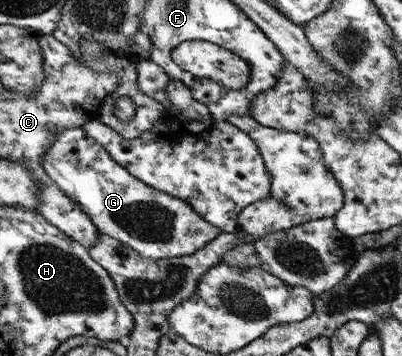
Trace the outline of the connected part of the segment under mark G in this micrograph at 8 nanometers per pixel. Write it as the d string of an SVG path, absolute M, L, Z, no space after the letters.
M82 127L67 128L63 133L59 133L55 137L55 143L49 147L49 153L44 155L42 166L48 172L48 176L74 202L78 202L83 207L101 234L117 238L121 243L132 246L134 250L144 254L145 257L158 260L188 256L209 245L223 232L223 229L209 223L208 219L201 218L201 215L197 214L187 201L173 197L172 194L158 190L154 186L147 185L140 178L133 177L127 166L117 162L109 154L108 149L101 146L101 143L97 143L96 139Z

